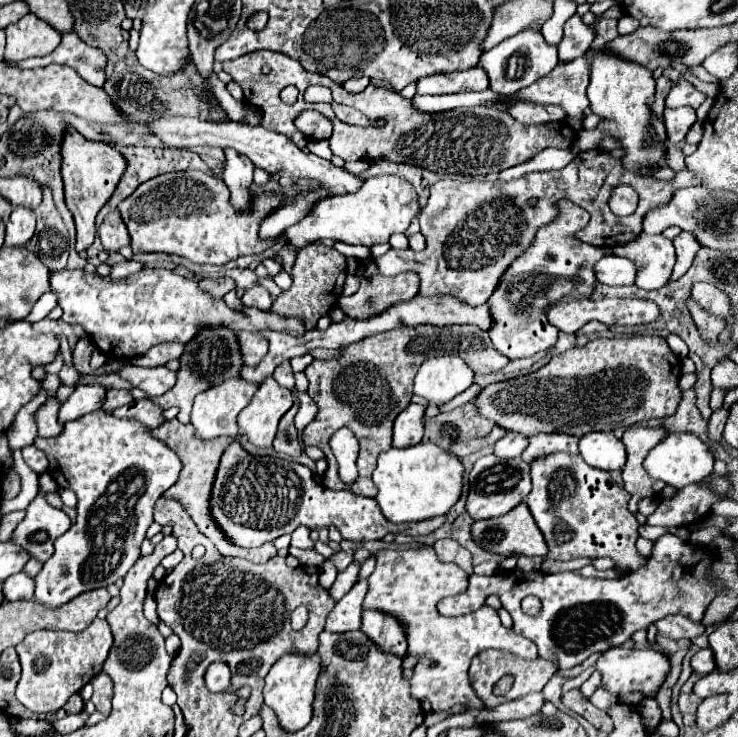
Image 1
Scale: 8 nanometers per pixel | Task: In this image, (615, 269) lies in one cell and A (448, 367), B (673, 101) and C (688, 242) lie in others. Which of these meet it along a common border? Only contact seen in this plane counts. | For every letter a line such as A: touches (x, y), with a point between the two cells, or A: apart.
A: apart
B: apart
C: apart

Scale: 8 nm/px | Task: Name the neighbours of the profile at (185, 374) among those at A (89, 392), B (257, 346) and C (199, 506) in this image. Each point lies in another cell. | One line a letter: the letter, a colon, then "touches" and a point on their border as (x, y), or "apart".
A: apart
B: touches (238, 349)
C: touches (181, 423)

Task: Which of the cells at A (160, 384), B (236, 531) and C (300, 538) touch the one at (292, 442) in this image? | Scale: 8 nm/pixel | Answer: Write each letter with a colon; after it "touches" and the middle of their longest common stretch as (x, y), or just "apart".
A: apart
B: touches (285, 456)
C: apart

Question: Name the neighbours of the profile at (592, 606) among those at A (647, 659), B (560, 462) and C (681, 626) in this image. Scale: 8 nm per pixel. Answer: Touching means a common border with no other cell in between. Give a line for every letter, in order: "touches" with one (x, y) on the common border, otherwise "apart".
A: touches (612, 647)
B: touches (637, 569)
C: touches (680, 613)

